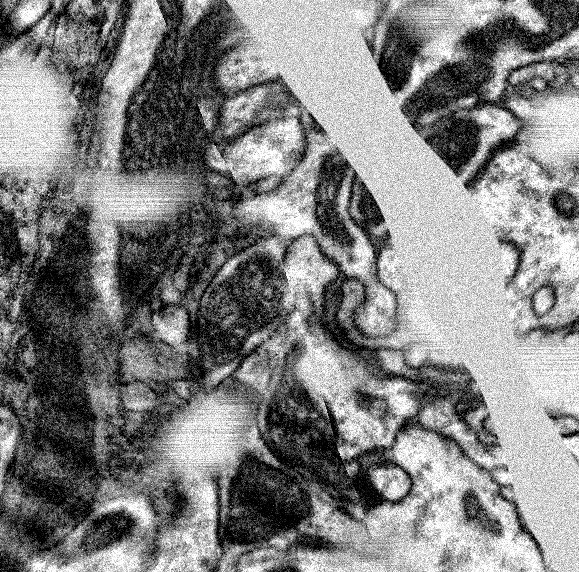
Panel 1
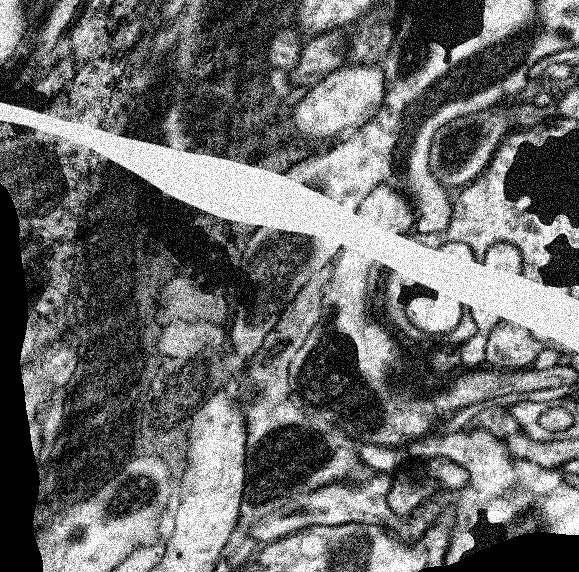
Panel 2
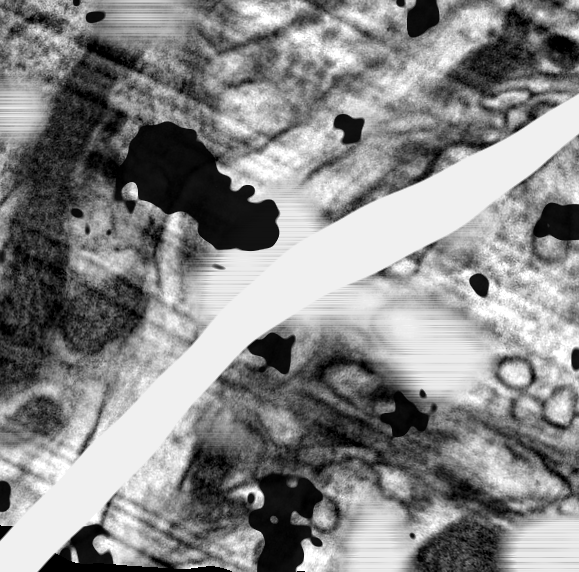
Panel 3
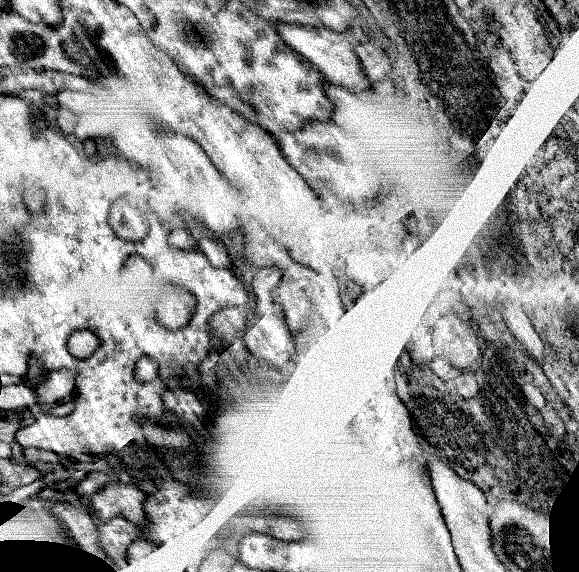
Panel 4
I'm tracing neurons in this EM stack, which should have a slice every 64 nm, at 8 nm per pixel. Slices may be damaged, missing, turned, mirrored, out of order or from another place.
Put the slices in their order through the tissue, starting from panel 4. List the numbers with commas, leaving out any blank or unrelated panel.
4, 3, 2, 1

